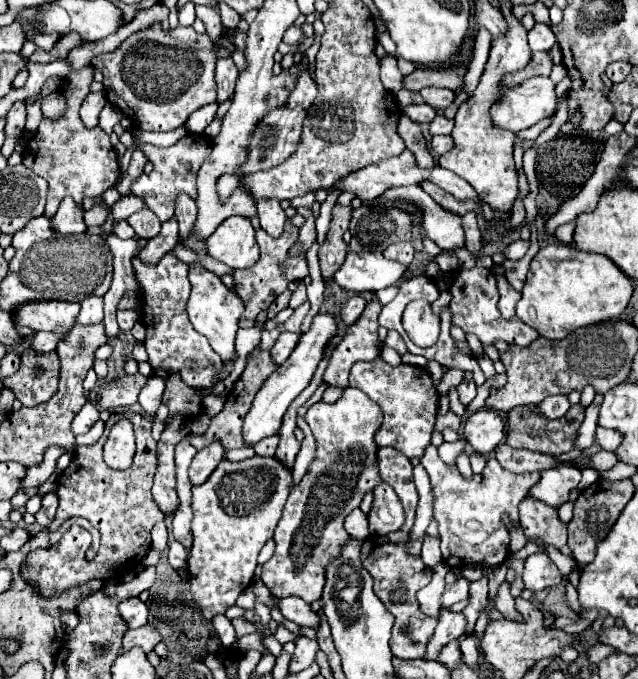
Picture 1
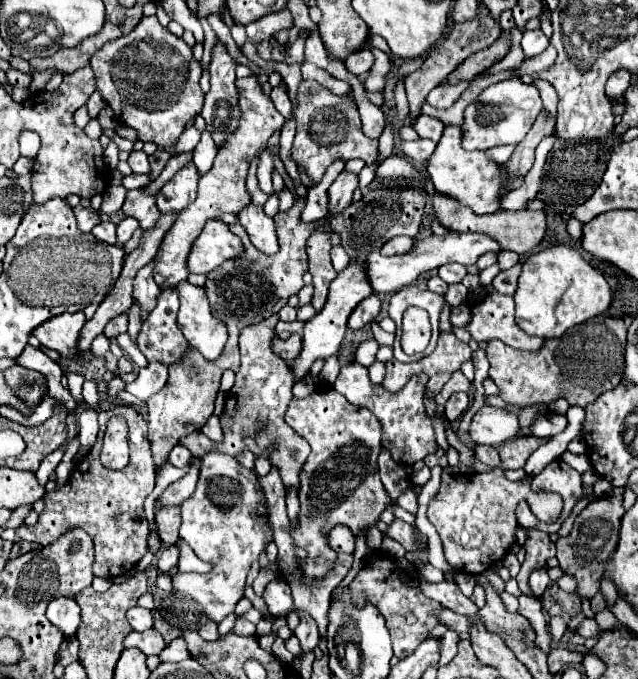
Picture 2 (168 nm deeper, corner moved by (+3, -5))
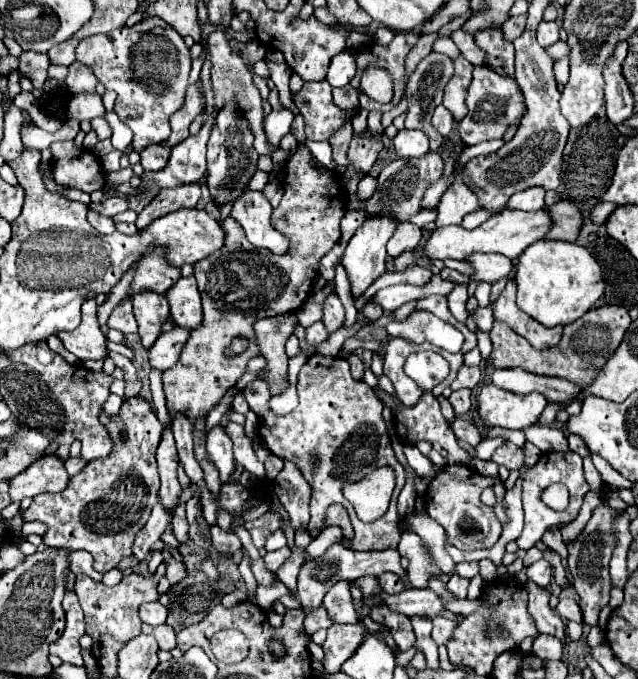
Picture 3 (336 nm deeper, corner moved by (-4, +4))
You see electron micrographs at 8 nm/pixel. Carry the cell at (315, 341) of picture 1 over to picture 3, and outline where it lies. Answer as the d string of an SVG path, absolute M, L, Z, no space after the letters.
M368 216L364 224L356 230L356 234L350 238L348 248L342 258L342 266L346 268L350 286L352 286L352 296L354 300L378 278L384 274L384 264L386 264L386 244L390 236L396 230L396 220L388 220L388 216Z

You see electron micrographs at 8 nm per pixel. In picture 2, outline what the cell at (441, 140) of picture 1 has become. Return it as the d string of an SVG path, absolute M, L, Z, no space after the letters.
M417 139L417 141L403 141L399 147L395 147L395 151L411 161L427 161L433 151L435 151L437 143L435 141L429 141L429 139Z

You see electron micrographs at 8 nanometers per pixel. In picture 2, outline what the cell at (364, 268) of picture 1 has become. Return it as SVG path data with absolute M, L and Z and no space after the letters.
M451 231L443 237L431 235L425 239L419 239L413 247L411 253L407 255L397 255L397 257L383 257L381 253L371 253L365 261L365 273L369 277L369 283L373 287L375 293L395 293L407 285L413 285L417 281L417 277L425 271L431 271L435 267L441 267L445 263L463 263L467 267L471 267L479 255L489 253L489 251L501 251L499 243L493 241L491 237L483 235L483 233L457 233Z

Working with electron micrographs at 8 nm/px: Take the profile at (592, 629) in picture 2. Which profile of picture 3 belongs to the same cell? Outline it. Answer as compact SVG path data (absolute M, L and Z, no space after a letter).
M564 598L560 600L560 604L556 606L556 612L566 618L566 620L572 620L572 622L582 622L582 612L580 612L580 606L576 600L572 598Z

